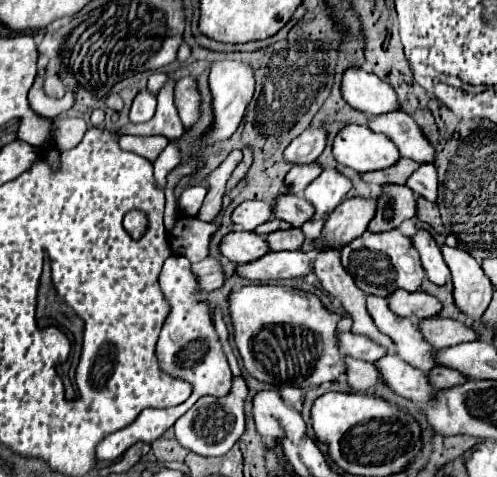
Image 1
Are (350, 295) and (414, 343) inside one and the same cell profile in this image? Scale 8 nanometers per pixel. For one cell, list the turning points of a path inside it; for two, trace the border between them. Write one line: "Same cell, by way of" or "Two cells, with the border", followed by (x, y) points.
Two cells, with the border (365, 294), (366, 308), (374, 324), (382, 334), (389, 336), (394, 341), (396, 354)

